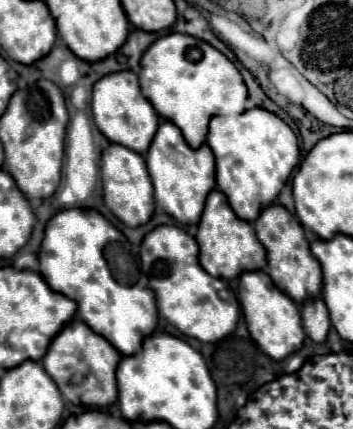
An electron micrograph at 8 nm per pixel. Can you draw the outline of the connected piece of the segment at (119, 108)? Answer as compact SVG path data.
M123 70L123 72L113 72L103 76L95 86L93 86L93 102L91 102L91 112L97 128L115 144L123 144L139 154L145 154L155 132L159 126L159 116L151 108L151 102L139 92L139 82L135 72Z

